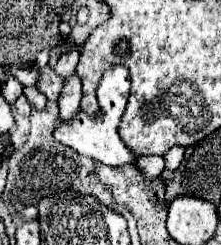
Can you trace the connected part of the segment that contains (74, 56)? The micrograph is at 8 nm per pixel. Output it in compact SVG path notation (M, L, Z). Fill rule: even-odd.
M74 47L70 53L62 55L54 67L54 73L60 77L68 77L76 73L76 65L78 65L78 49Z

